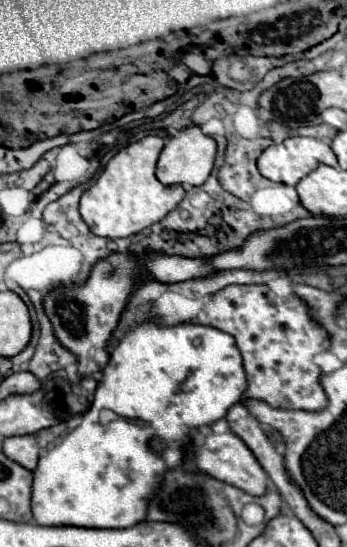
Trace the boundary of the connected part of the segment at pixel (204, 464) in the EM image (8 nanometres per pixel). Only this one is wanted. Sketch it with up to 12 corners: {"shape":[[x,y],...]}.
{"shape":[[233,432],[193,450],[201,472],[253,496],[265,470]]}

